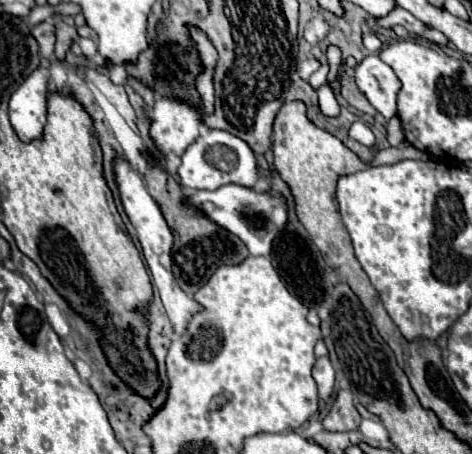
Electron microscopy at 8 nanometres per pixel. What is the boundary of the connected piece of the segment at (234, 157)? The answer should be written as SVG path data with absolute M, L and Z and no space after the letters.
M208 130L198 136L198 140L194 140L194 144L190 144L188 150L182 154L178 176L180 186L188 190L214 190L224 184L242 184L246 188L256 188L258 184L254 152L244 140L224 130Z

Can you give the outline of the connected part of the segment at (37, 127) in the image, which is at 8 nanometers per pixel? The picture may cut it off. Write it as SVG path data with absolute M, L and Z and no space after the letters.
M34 70L10 98L10 122L20 140L30 142L46 124L46 70Z

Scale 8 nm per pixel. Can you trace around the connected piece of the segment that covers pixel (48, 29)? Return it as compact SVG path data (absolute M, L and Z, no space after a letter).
M42 22L36 28L32 28L32 36L38 40L40 44L40 56L48 58L54 52L56 46L56 26L52 22Z

